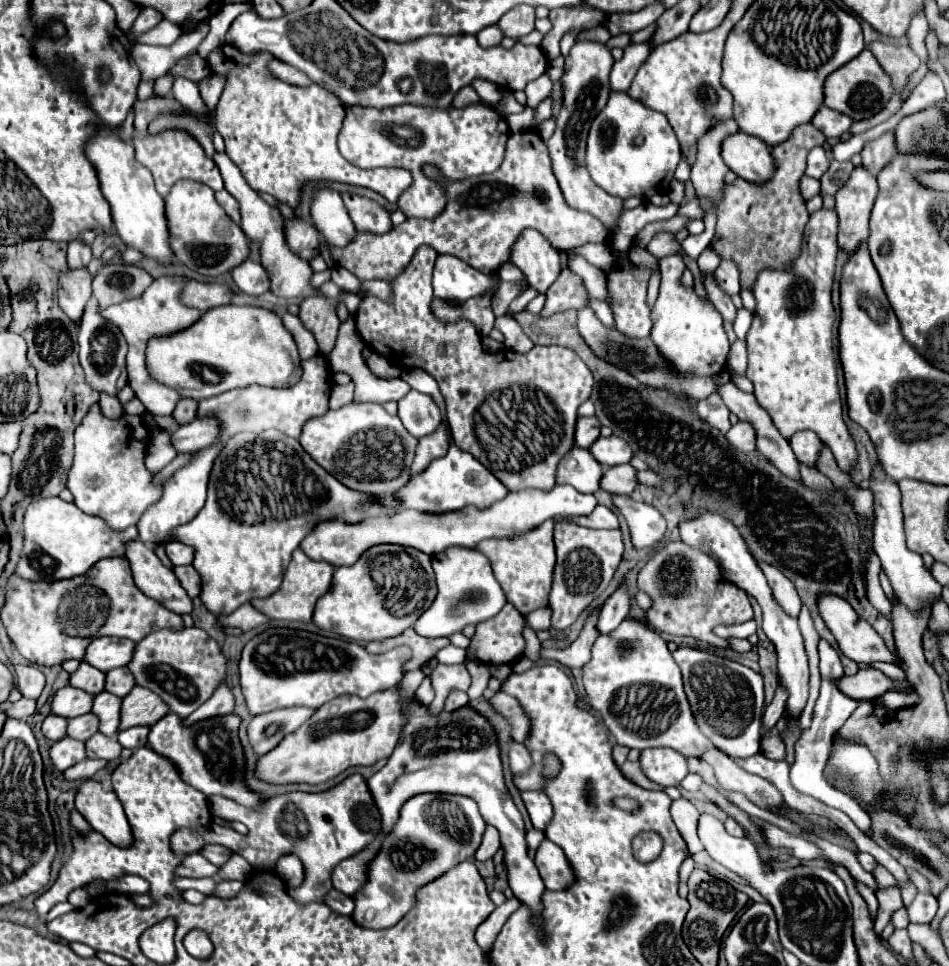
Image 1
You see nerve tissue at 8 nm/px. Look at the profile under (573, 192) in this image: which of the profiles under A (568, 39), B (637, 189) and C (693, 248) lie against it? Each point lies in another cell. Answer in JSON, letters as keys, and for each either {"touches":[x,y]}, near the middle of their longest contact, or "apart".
{"A":{"touches":[570,49]},"B":{"touches":[585,155]},"C":"apart"}

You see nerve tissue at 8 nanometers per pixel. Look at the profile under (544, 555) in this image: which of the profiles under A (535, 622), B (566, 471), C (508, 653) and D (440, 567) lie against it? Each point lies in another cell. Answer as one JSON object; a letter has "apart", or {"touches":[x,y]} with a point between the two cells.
{"A":{"touches":[536,609]},"B":"apart","C":{"touches":[515,608]},"D":{"touches":[492,572]}}

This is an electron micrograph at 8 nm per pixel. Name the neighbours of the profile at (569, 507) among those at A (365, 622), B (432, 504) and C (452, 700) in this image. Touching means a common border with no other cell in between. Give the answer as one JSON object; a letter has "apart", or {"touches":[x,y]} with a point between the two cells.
{"A":{"touches":[383,543]},"B":{"touches":[453,511]},"C":"apart"}

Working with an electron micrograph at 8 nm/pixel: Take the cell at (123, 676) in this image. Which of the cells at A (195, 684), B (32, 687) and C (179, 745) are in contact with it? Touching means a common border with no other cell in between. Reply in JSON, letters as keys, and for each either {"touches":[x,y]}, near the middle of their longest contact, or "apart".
{"A":{"touches":[131,674]},"B":"apart","C":"apart"}

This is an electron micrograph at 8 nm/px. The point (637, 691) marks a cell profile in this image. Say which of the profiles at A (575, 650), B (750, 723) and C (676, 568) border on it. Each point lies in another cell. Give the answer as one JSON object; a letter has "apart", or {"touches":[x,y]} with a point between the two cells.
{"A":{"touches":[590,652]},"B":{"touches":[690,704]},"C":{"touches":[649,627]}}

